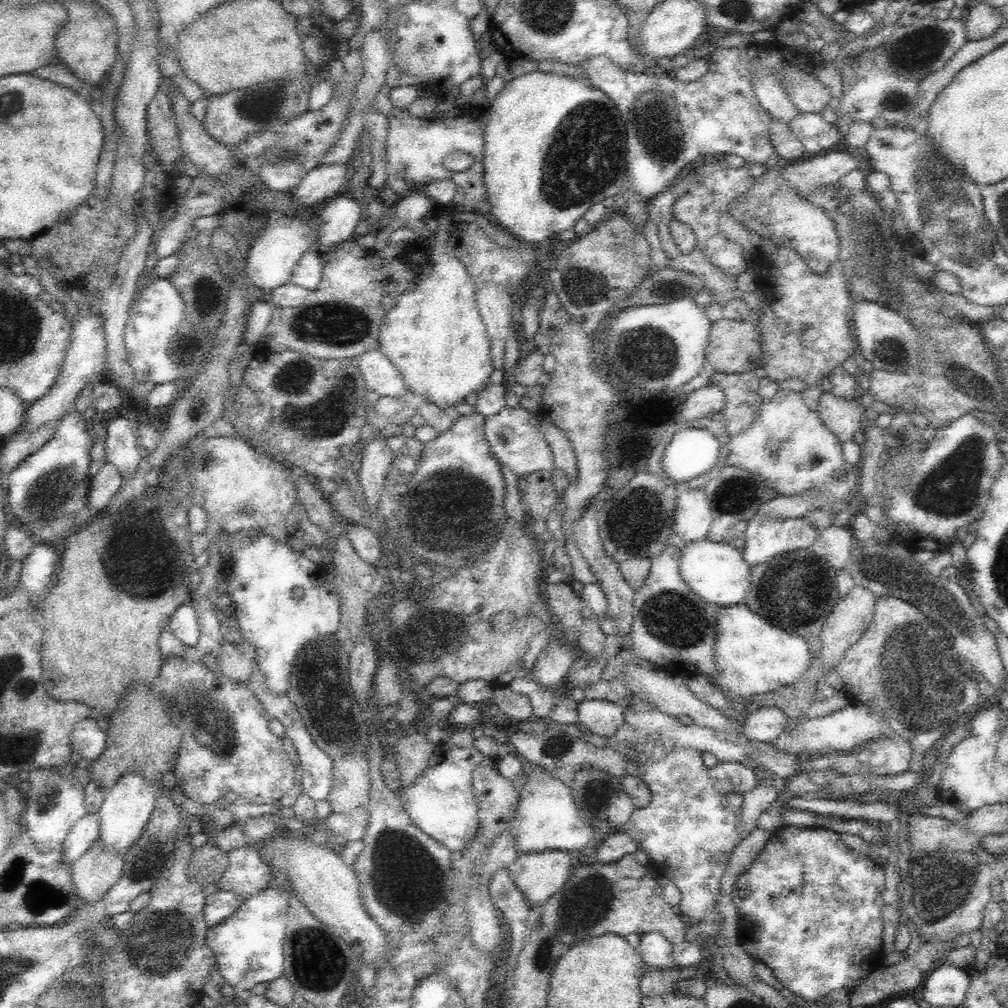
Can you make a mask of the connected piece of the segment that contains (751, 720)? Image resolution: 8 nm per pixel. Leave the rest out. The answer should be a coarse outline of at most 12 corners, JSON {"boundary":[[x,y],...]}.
{"boundary":[[759,707],[742,724],[748,741],[771,743],[788,726],[778,707]]}

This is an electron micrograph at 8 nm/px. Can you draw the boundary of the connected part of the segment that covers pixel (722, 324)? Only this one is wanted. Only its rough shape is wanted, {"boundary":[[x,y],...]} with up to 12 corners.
{"boundary":[[752,320],[712,324],[706,362],[716,372],[763,366]]}

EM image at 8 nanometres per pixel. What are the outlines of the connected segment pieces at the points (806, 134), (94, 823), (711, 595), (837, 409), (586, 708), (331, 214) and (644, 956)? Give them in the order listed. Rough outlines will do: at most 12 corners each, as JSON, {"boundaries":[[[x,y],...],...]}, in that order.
{"boundaries":[[[800,112],[788,122],[807,156],[842,147],[836,124]],[[99,813],[74,824],[61,846],[68,866],[100,834]],[[706,538],[681,549],[681,577],[732,606],[752,586],[743,552]],[[820,396],[822,423],[842,444],[863,428],[859,399]],[[584,699],[577,706],[583,732],[614,737],[624,708]],[[339,196],[317,226],[317,249],[326,252],[355,237],[360,205]],[[659,932],[640,935],[637,951],[652,968],[676,969],[673,946]]]}

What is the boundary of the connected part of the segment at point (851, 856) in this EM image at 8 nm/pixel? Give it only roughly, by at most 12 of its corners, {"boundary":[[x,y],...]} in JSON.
{"boundary":[[783,825],[729,893],[810,1002],[886,964],[884,865]]}

